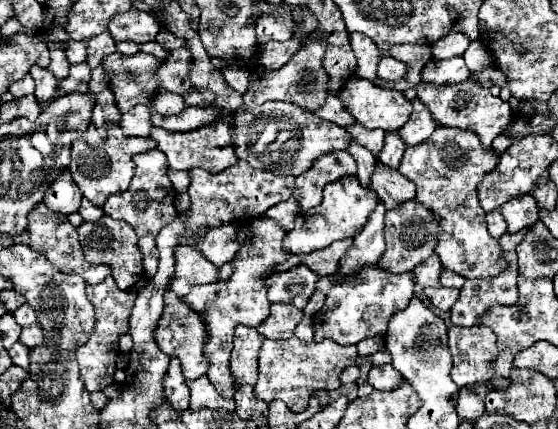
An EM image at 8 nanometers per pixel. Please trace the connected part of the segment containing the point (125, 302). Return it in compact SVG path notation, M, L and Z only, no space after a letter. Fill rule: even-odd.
M112 276L104 278L96 286L88 286L86 292L94 306L95 327L94 332L90 334L90 340L76 350L76 360L80 366L80 378L86 386L86 390L96 392L96 390L104 390L108 384L114 382L116 358L118 358L118 338L128 332L128 318L130 318L130 310L134 306L136 294L120 290Z

